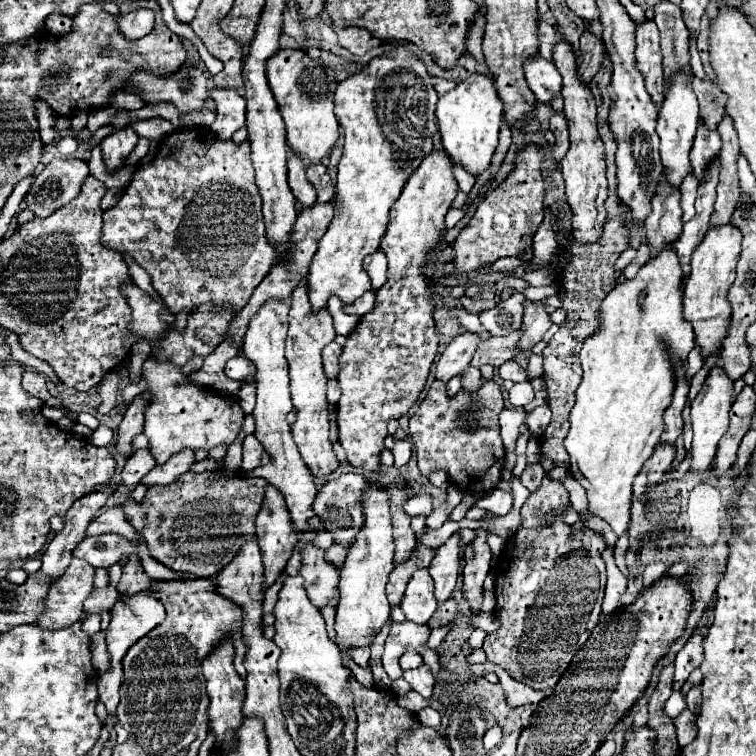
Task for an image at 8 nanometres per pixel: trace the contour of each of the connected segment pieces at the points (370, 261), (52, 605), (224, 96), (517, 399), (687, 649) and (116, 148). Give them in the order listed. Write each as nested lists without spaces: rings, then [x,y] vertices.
[[[376,251],[364,259],[364,271],[372,281],[372,291],[378,291],[386,283],[386,257],[382,251]]]
[[[74,559],[66,573],[52,583],[46,597],[46,615],[42,615],[38,627],[62,629],[76,623],[84,615],[82,603],[94,587],[92,579],[94,569],[86,561]]]
[[[220,87],[210,89],[210,99],[216,103],[216,121],[210,129],[222,139],[230,139],[236,129],[244,127],[246,99],[234,89]]]
[[[522,381],[522,383],[514,383],[514,387],[510,389],[510,403],[516,409],[526,407],[528,403],[532,403],[534,399],[534,389],[530,385],[530,381]]]
[[[694,629],[690,639],[686,641],[686,645],[678,651],[676,661],[674,661],[674,667],[676,667],[674,691],[680,691],[688,679],[688,675],[696,667],[700,667],[700,663],[702,663],[702,641],[704,641],[704,635],[698,629]]]
[[[124,127],[124,129],[118,129],[114,131],[112,135],[108,135],[102,143],[100,143],[100,149],[102,149],[102,159],[104,159],[104,165],[108,171],[118,171],[124,167],[126,163],[126,157],[130,155],[130,151],[136,147],[138,143],[138,135],[136,131],[132,131],[130,127]]]

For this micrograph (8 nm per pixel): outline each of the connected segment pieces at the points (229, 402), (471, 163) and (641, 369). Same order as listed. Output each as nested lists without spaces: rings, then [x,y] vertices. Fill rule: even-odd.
[[[152,355],[144,359],[140,379],[146,381],[144,395],[148,395],[144,435],[150,439],[150,451],[158,465],[164,465],[170,455],[180,453],[182,449],[212,449],[220,443],[230,445],[238,437],[244,411],[234,397],[190,381],[178,365],[158,363]]]
[[[470,75],[452,91],[442,95],[436,105],[436,119],[440,127],[442,147],[454,165],[462,165],[474,177],[482,175],[498,145],[498,131],[502,123],[502,101],[496,95],[494,81],[486,75]]]
[[[672,249],[662,251],[658,259],[648,261],[634,279],[618,283],[602,301],[598,321],[602,323],[602,329],[594,337],[586,339],[580,351],[584,377],[576,391],[576,405],[570,411],[570,431],[564,439],[564,447],[570,455],[572,477],[586,489],[588,511],[580,513],[580,519],[588,521],[588,515],[600,517],[610,523],[618,535],[622,535],[630,523],[632,481],[640,473],[644,461],[652,455],[654,445],[660,441],[664,427],[662,415],[674,393],[672,355],[684,363],[688,353],[694,349],[692,327],[682,319],[682,271],[676,253]],[[642,289],[646,289],[646,299],[640,307],[638,297]]]

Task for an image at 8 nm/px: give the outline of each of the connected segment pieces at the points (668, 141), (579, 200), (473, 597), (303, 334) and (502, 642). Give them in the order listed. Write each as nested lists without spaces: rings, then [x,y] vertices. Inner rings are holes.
[[[682,73],[674,75],[674,83],[668,87],[666,97],[664,97],[664,105],[660,107],[658,113],[658,125],[656,125],[656,133],[660,135],[660,157],[662,157],[662,165],[666,169],[666,181],[672,187],[680,187],[682,179],[692,171],[688,153],[692,149],[692,141],[696,135],[696,127],[698,127],[698,101],[696,95],[692,91],[690,79]]]
[[[562,39],[558,47],[554,47],[554,65],[562,75],[562,97],[564,97],[564,115],[570,131],[570,149],[560,163],[560,171],[566,181],[566,199],[572,209],[572,237],[578,243],[596,243],[602,235],[602,227],[606,223],[606,167],[604,167],[604,143],[598,137],[596,129],[596,105],[588,87],[582,87],[578,79],[574,79],[574,63],[576,55],[572,47]]]
[[[478,529],[476,533],[478,535],[476,535],[474,543],[464,549],[464,569],[462,569],[462,575],[464,575],[462,591],[464,591],[464,597],[466,597],[472,613],[482,611],[482,583],[488,575],[490,559],[492,559],[490,547],[486,543],[488,531]]]
[[[300,285],[290,295],[290,329],[286,337],[286,359],[290,365],[290,391],[294,407],[298,409],[296,423],[292,425],[292,435],[298,445],[298,451],[304,463],[310,467],[314,477],[330,475],[338,467],[338,459],[328,441],[328,419],[326,419],[326,375],[322,375],[322,347],[334,341],[336,333],[332,327],[332,315],[322,309],[320,313],[312,313],[308,303],[308,289]]]
[[[548,475],[544,477],[538,491],[534,491],[522,507],[524,525],[518,533],[508,541],[502,551],[500,563],[496,567],[496,617],[500,619],[500,629],[496,633],[488,633],[484,641],[484,651],[488,661],[500,665],[510,673],[512,679],[530,685],[532,689],[544,691],[554,689],[558,679],[568,671],[572,657],[582,649],[588,641],[592,629],[600,619],[600,605],[604,597],[606,585],[606,567],[602,561],[602,551],[606,543],[602,537],[588,527],[574,529],[562,523],[560,515],[568,505],[568,491],[560,481],[552,481]],[[544,513],[556,513],[556,523],[550,527],[540,525],[540,517]]]

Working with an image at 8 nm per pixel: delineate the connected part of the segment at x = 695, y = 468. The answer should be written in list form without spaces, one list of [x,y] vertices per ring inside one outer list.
[[[712,367],[708,379],[702,385],[702,391],[692,401],[690,417],[692,417],[692,449],[690,449],[690,473],[704,473],[712,467],[712,461],[716,457],[718,441],[728,429],[728,413],[730,413],[730,399],[732,399],[734,383],[726,377],[726,373],[720,367]]]

